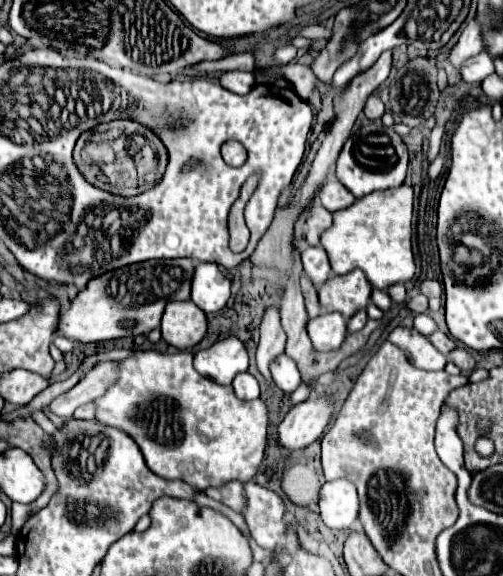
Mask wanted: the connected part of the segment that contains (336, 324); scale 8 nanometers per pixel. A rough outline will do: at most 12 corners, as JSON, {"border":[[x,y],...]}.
{"border":[[339,312],[321,314],[307,324],[317,350],[337,350],[347,336]]}

